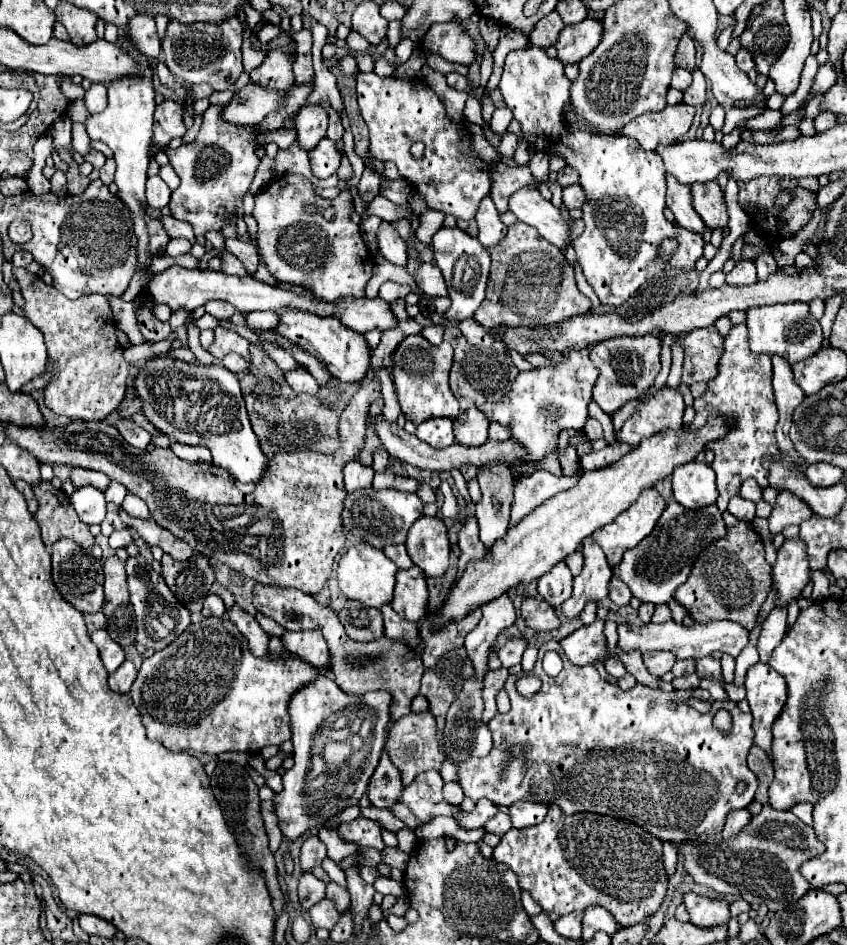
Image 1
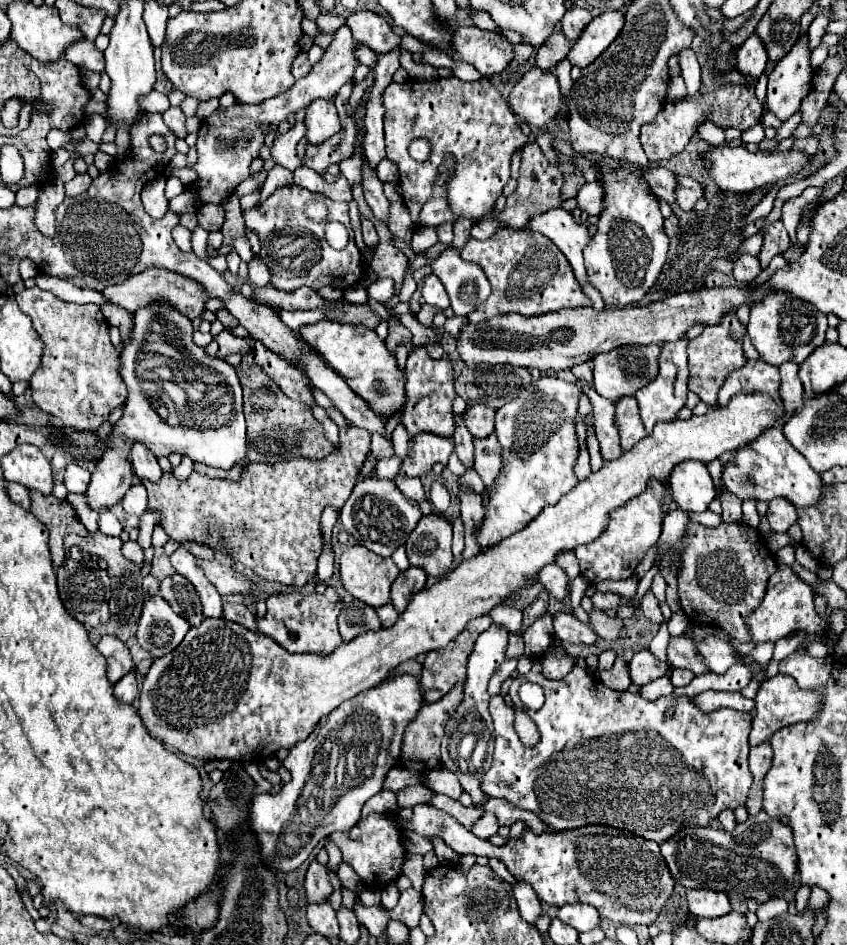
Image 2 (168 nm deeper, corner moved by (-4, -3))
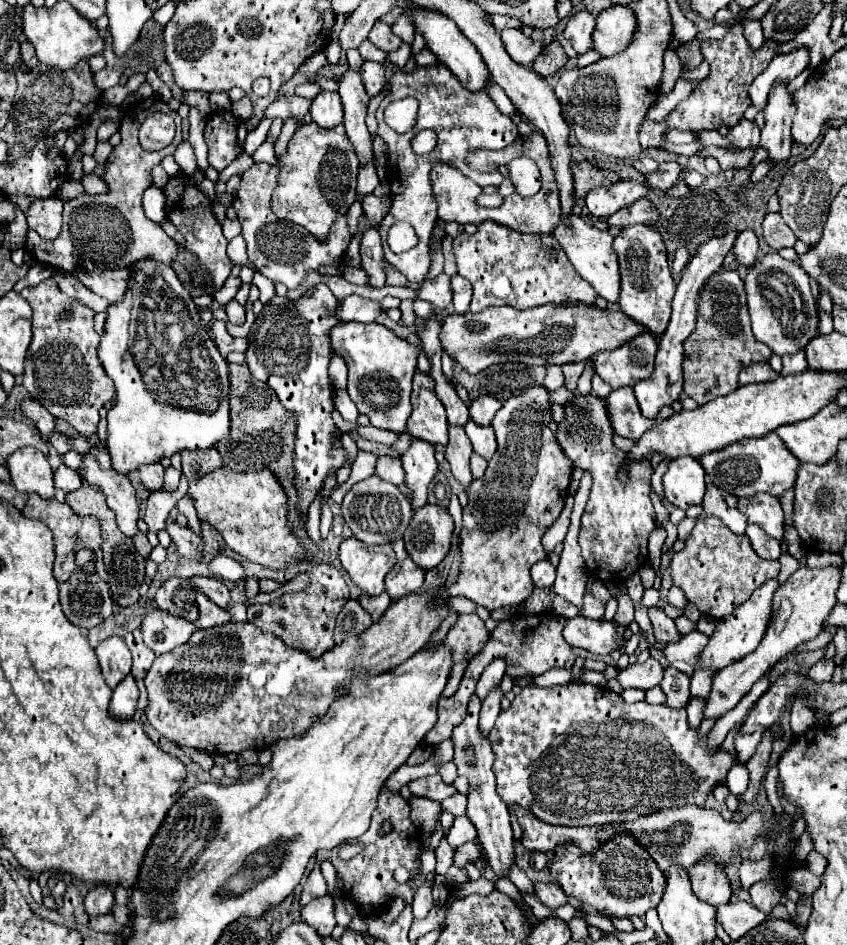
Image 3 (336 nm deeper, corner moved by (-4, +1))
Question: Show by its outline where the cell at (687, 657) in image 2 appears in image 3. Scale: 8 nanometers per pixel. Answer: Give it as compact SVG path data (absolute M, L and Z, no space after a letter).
M649 608L649 618L653 624L653 632L655 632L655 640L659 644L673 644L681 640L681 632L675 628L675 622L659 608Z

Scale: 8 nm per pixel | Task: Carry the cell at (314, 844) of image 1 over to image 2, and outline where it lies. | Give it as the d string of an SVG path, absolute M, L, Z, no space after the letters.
M317 860L309 864L307 876L305 876L305 892L307 892L309 904L323 904L329 900L333 892L333 886L327 876L327 868L321 866Z

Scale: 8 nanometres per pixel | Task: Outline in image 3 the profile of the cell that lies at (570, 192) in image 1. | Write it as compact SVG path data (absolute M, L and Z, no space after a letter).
M615 182L611 186L593 188L585 196L585 204L593 216L611 216L619 208L629 206L635 200L643 198L645 192L647 190L637 182Z

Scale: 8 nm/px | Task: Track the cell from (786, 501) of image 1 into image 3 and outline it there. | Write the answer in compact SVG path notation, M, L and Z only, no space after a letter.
M757 494L751 498L739 498L739 510L743 510L749 522L759 524L771 538L781 540L785 534L783 508L779 498L769 494Z

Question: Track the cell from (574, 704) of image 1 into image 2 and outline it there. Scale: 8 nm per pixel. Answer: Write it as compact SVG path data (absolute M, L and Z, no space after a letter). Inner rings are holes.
M533 660L531 672L511 682L511 698L519 698L519 686L523 682L543 682L545 704L539 710L529 710L515 700L515 708L523 708L535 720L541 742L535 748L525 748L513 728L513 708L509 708L501 696L491 698L489 714L495 728L495 758L481 784L487 796L505 798L519 808L531 810L555 830L607 824L657 844L673 836L677 828L685 828L685 824L709 826L723 808L735 810L745 804L753 780L747 768L751 714L731 708L703 714L693 700L685 696L663 696L655 702L647 702L639 694L607 688L581 666L573 668L565 680L545 680L541 666ZM667 708L675 708L671 718L665 718Z

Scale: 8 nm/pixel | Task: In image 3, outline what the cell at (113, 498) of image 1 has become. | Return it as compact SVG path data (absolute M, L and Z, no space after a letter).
M172 466L165 469L164 491L172 492L176 490L178 488L181 476L181 470L176 470Z

